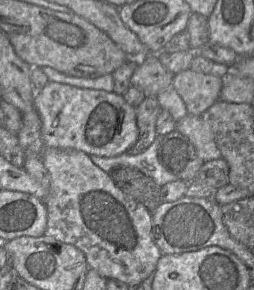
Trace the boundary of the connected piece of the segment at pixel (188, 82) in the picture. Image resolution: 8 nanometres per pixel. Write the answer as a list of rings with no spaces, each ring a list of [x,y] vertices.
[[[189,68],[174,75],[172,86],[183,100],[188,114],[201,116],[219,100],[222,78]]]

